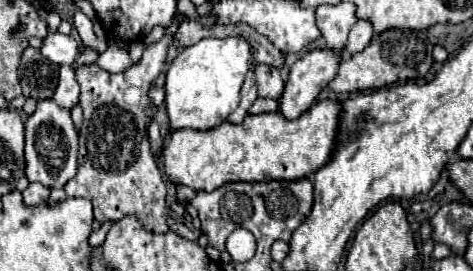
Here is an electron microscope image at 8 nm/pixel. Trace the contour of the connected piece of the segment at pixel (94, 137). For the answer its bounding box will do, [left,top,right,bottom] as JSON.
[50,16,186,232]

